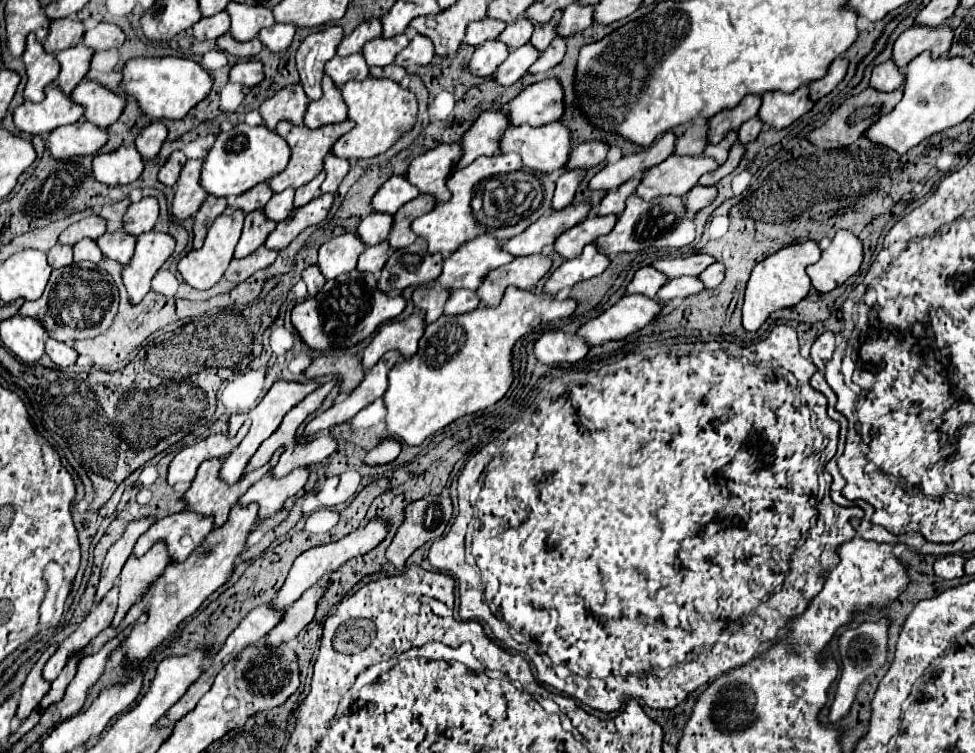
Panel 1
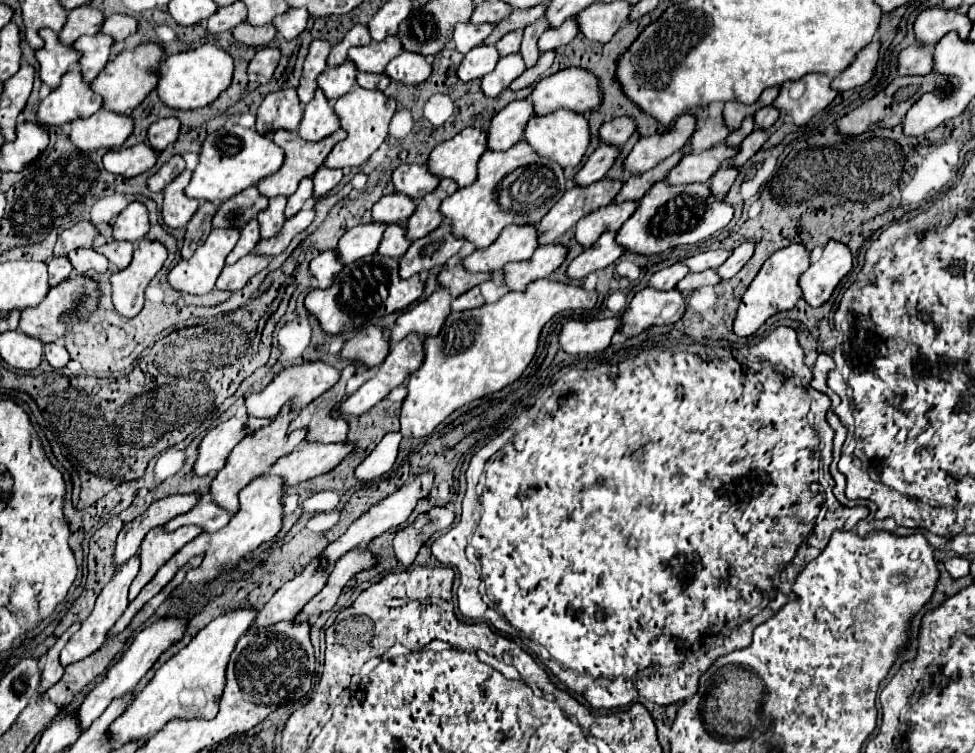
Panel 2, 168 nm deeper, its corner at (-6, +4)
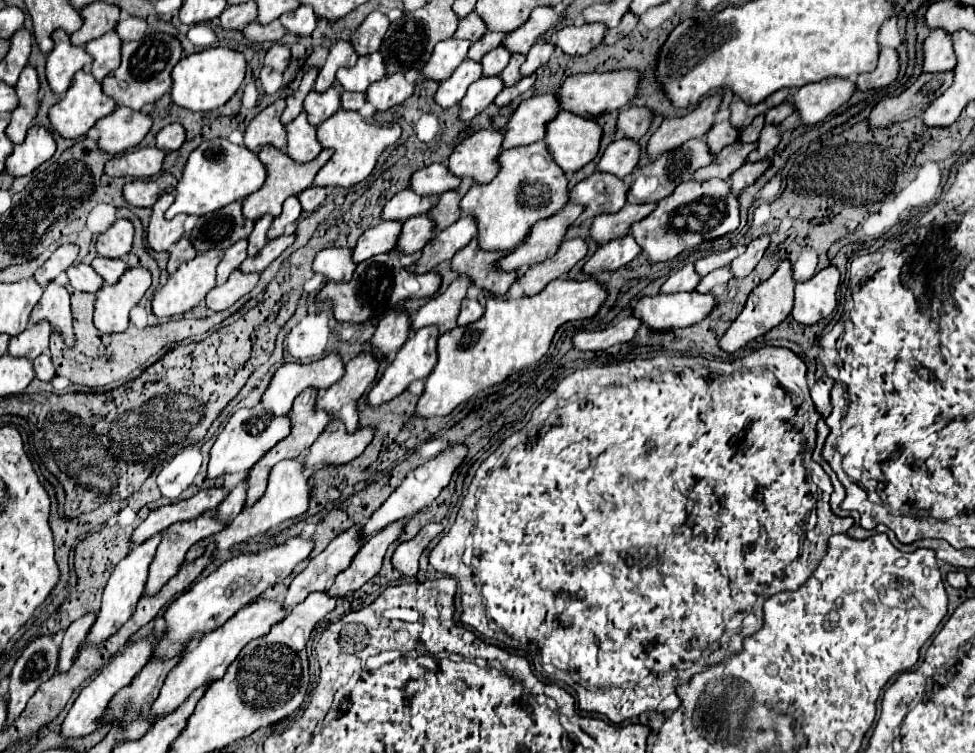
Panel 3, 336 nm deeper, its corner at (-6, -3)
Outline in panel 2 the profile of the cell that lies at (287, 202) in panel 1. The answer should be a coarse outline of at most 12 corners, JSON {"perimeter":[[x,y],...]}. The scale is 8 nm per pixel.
{"perimeter":[[271,198],[259,212],[261,240],[281,230],[287,198]]}

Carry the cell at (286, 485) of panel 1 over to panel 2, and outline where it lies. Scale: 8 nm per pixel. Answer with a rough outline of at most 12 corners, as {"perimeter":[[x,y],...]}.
{"perimeter":[[301,442],[269,474],[285,486],[331,472],[353,442]]}

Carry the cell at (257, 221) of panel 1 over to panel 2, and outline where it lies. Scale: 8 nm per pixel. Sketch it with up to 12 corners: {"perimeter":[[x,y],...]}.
{"perimeter":[[251,220],[227,256],[227,266],[253,252],[259,242],[259,224]]}

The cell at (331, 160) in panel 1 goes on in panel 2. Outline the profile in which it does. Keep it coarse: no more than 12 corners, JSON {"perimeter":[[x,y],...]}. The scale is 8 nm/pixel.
{"perimeter":[[321,166],[313,174],[313,196],[329,194],[343,178],[341,170]]}

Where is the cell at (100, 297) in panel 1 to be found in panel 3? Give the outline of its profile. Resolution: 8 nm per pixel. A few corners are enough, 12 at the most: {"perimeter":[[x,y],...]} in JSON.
{"perimeter":[[39,321],[9,341],[9,355],[35,359],[49,349],[51,325]]}

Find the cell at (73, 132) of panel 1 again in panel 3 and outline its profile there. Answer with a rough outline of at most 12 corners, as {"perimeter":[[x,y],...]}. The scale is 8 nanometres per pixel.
{"perimeter":[[129,107],[99,119],[99,149],[115,155],[141,143],[151,117]]}

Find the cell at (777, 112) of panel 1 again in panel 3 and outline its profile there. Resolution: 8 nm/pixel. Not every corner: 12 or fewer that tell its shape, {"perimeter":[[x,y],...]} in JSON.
{"perimeter":[[843,77],[807,83],[789,95],[803,125],[841,107],[855,91]]}

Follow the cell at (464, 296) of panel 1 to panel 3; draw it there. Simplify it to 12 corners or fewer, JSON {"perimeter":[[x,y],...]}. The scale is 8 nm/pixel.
{"perimeter":[[477,299],[461,303],[457,325],[475,323],[483,315]]}

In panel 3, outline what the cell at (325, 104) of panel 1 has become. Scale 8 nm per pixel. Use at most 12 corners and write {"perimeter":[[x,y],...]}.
{"perimeter":[[301,113],[289,125],[287,153],[311,161],[321,153],[317,127]]}

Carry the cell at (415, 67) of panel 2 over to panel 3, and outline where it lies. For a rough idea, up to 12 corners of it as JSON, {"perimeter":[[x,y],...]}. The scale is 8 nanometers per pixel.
{"perimeter":[[403,73],[369,85],[367,99],[377,111],[391,109],[415,93]]}

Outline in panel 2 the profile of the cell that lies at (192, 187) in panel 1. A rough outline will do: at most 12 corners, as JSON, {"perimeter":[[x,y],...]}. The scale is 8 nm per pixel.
{"perimeter":[[191,172],[163,190],[161,218],[167,228],[185,228],[199,202],[185,196]]}

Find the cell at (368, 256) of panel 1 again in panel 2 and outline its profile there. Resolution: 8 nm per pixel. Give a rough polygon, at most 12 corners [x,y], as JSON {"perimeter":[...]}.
{"perimeter":[[405,222],[387,226],[379,246],[381,256],[401,258],[411,246]]}

